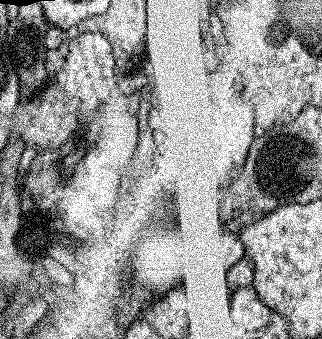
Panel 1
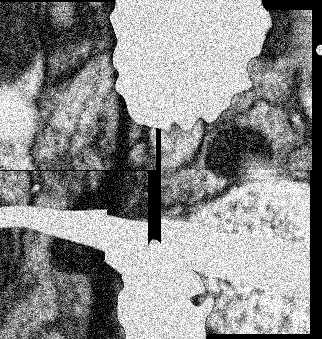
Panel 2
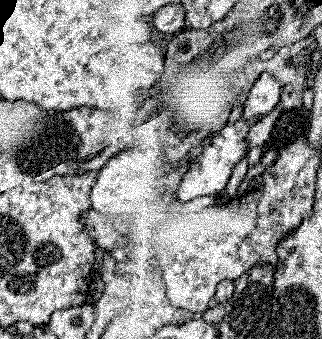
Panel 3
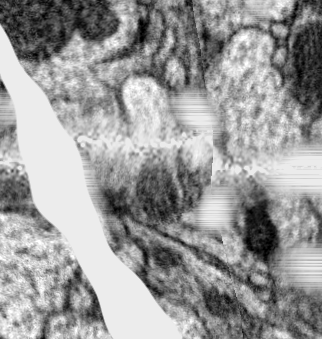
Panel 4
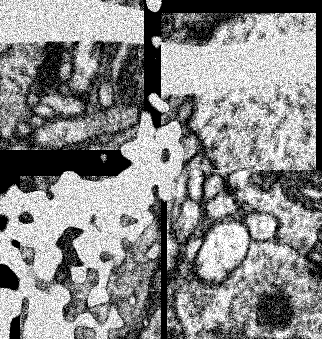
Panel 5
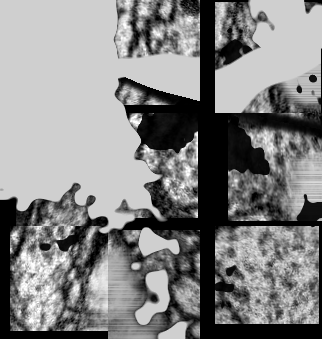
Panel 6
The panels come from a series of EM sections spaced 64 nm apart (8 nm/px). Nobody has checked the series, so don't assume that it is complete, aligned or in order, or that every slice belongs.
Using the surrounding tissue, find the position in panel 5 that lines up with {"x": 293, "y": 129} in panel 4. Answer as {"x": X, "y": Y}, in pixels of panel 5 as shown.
{"x": 80, "y": 295}

